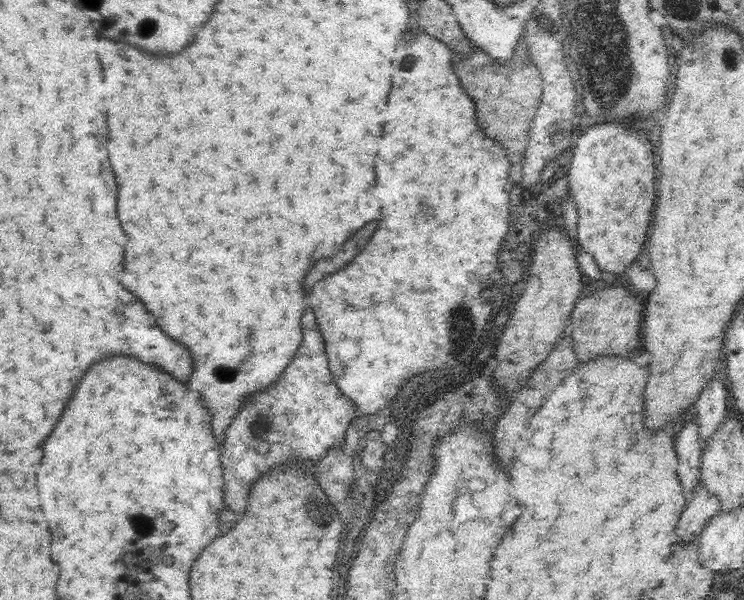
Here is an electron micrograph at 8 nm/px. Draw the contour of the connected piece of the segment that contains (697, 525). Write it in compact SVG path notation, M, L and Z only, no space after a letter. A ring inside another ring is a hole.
M699 482L686 500L690 504L680 516L676 533L681 542L697 542L709 520L721 510L719 498L710 494L703 482Z

